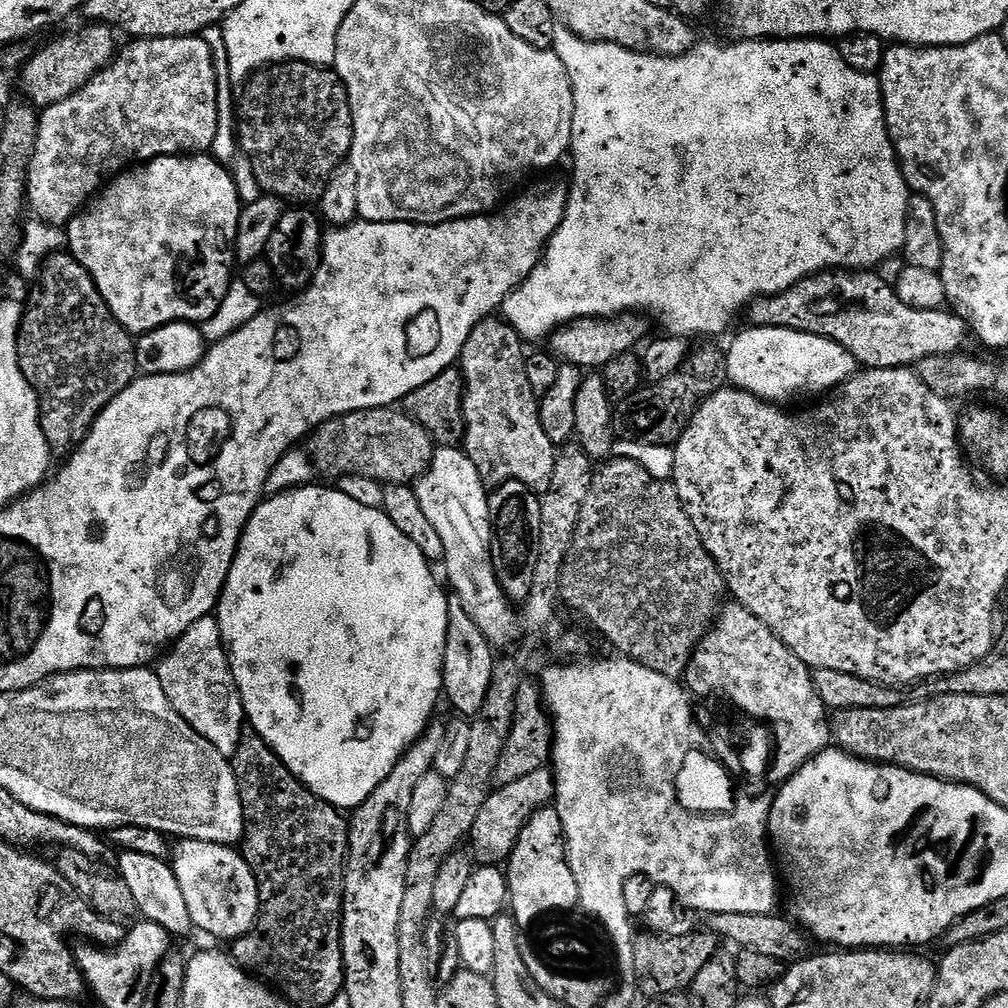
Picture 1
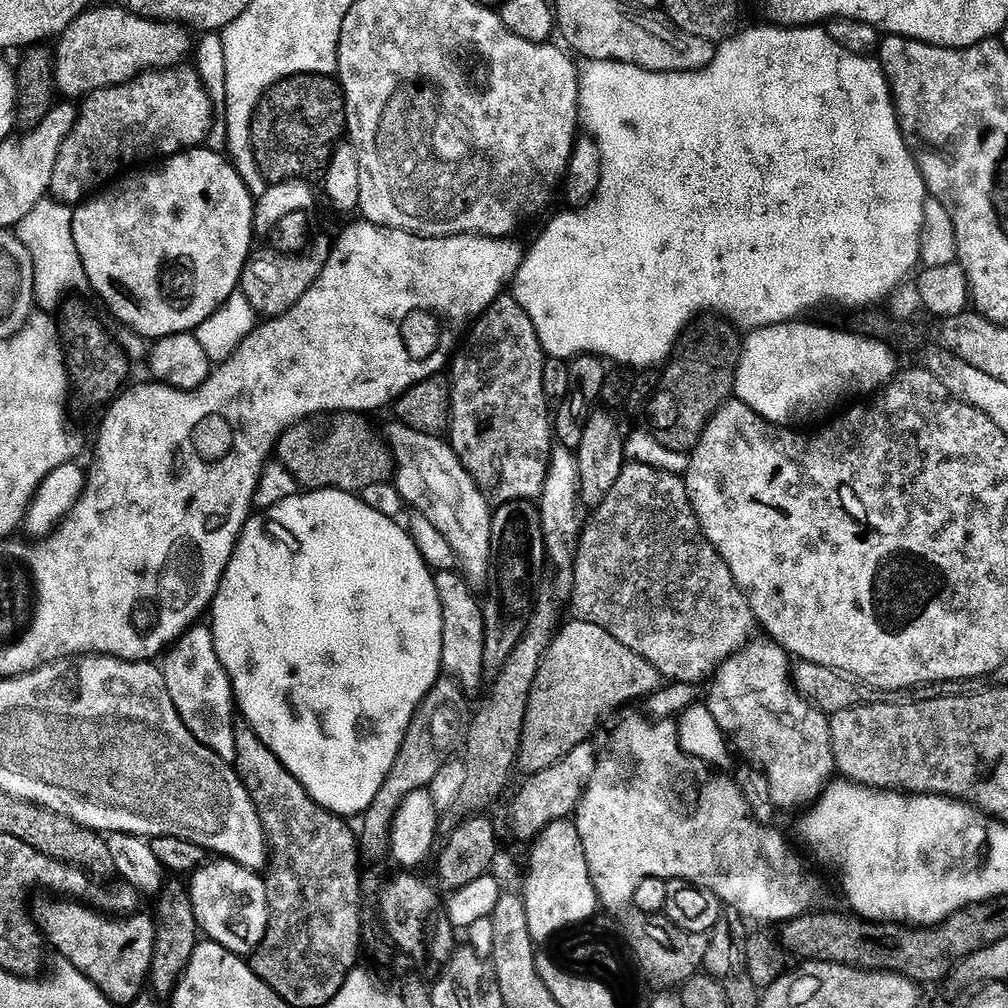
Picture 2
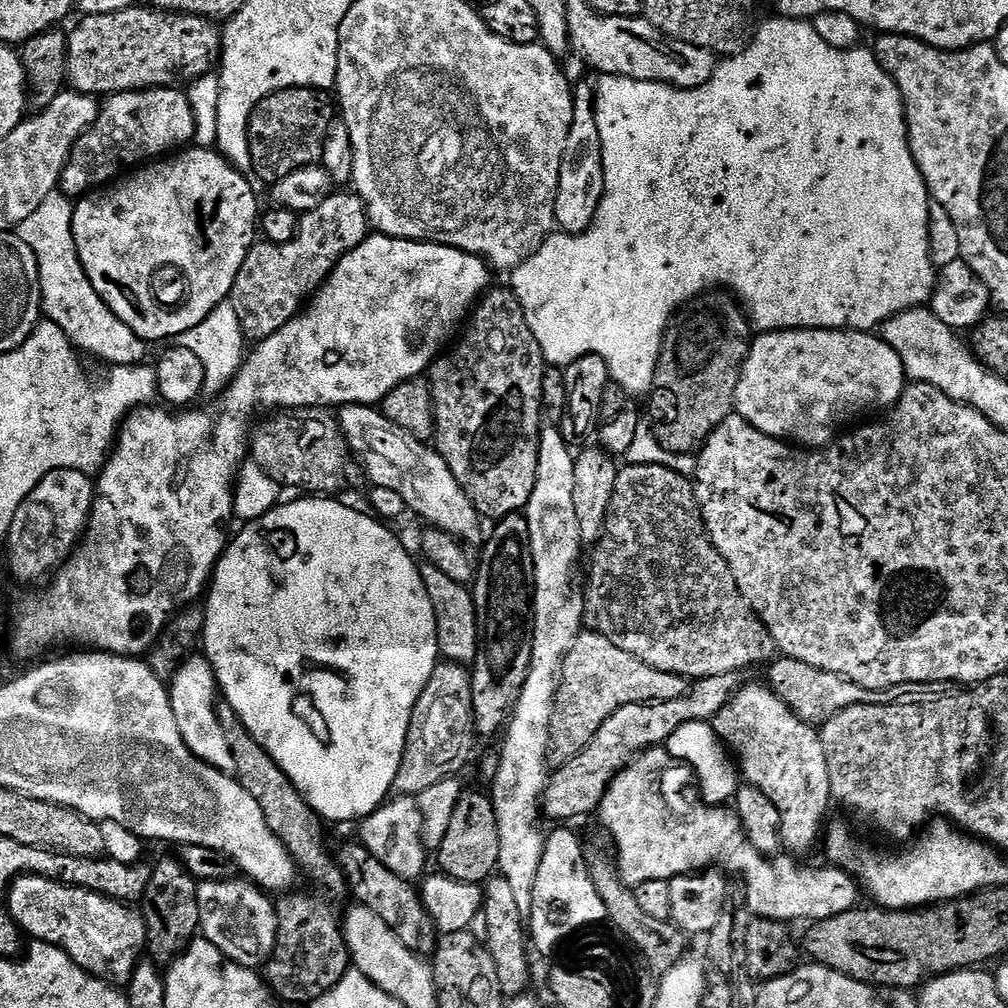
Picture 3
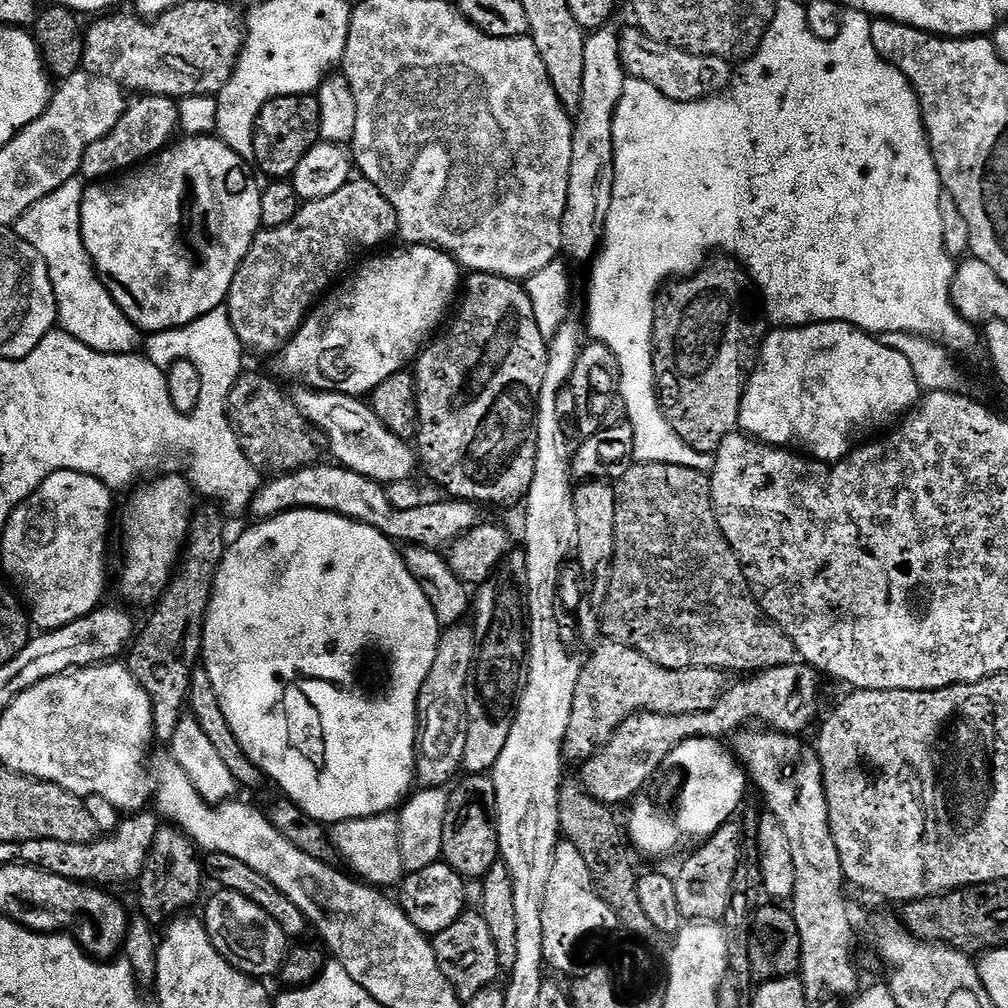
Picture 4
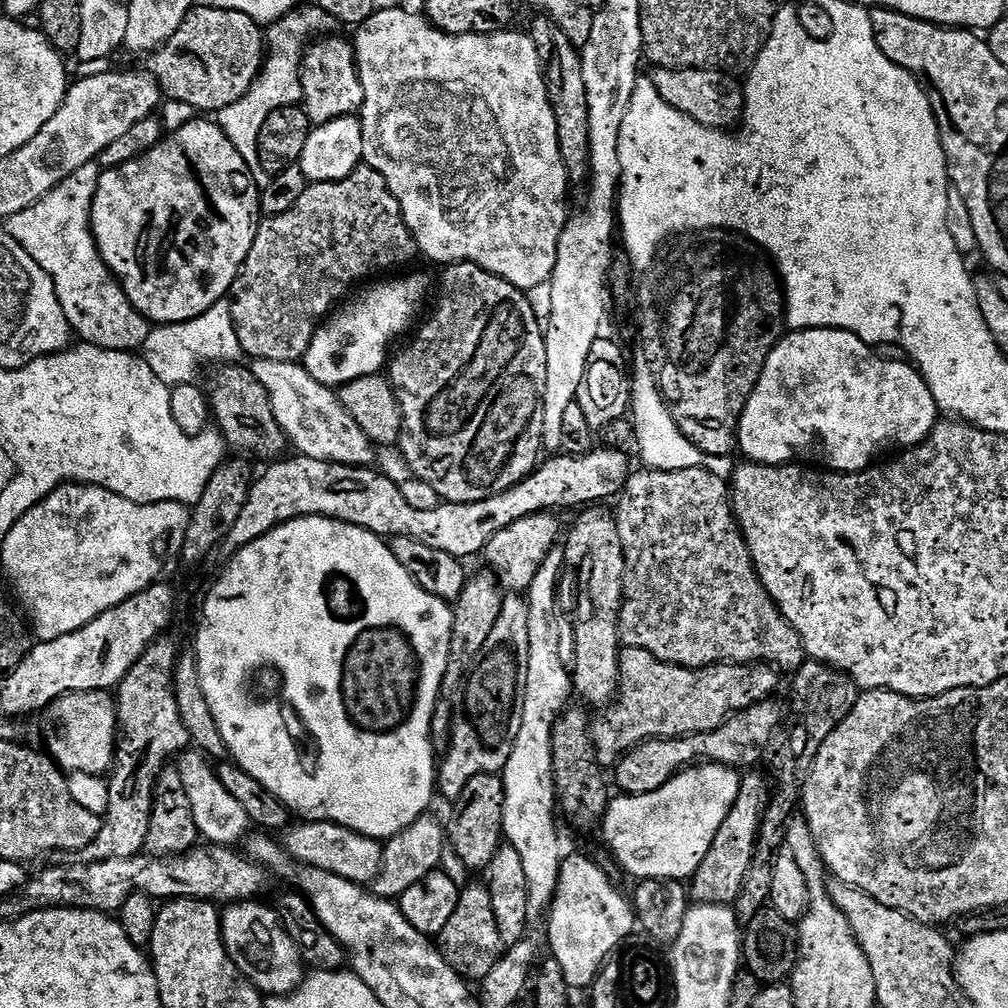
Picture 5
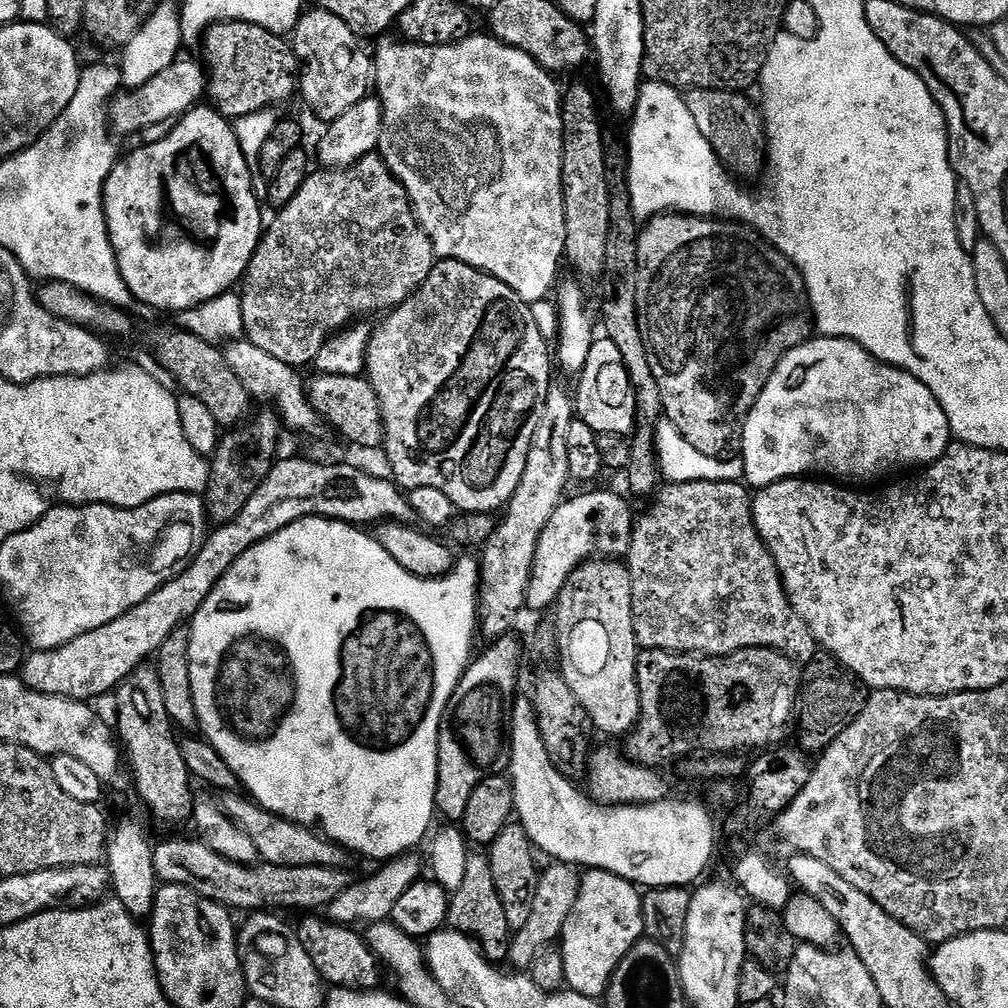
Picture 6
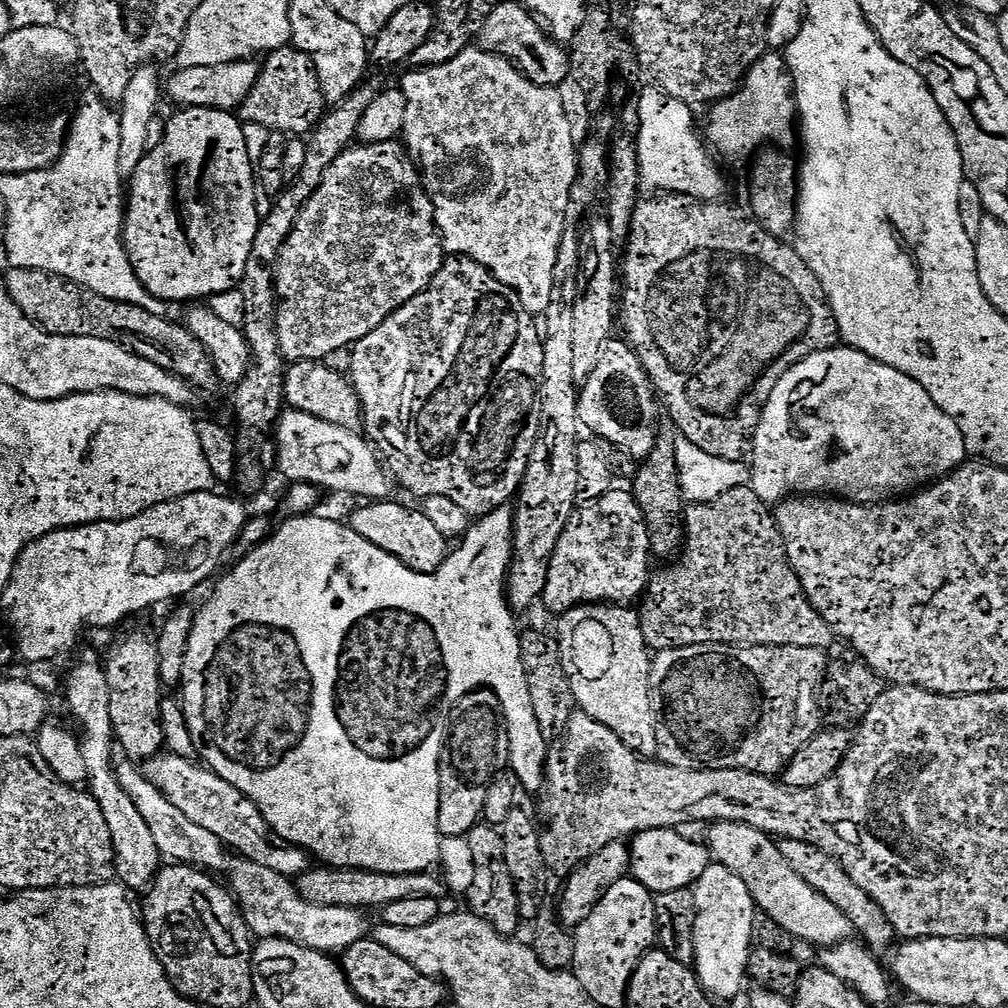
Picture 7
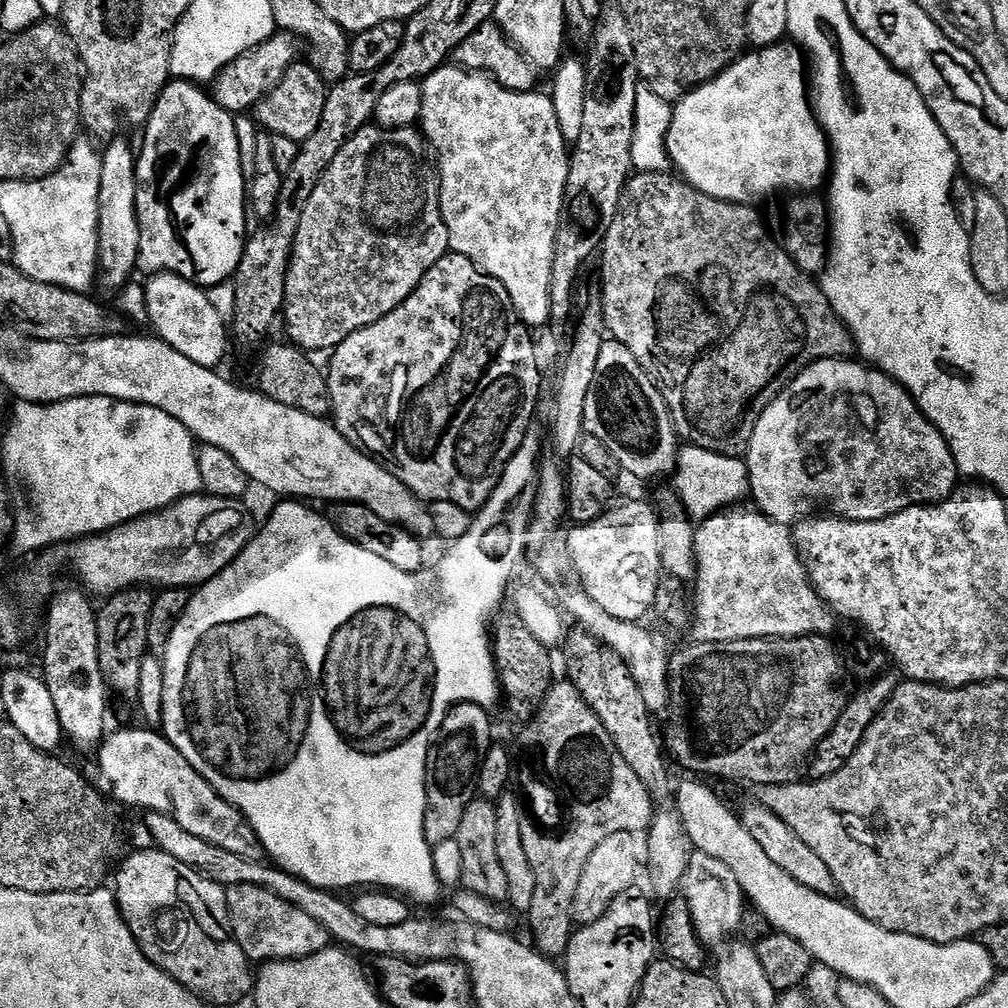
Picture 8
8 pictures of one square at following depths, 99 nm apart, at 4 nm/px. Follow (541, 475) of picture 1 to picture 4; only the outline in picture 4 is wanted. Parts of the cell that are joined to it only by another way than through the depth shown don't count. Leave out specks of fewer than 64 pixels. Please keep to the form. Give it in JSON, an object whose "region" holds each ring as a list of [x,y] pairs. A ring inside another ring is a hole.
{"region":[[[474,272],[463,281],[462,292],[456,321],[447,325],[448,333],[437,335],[414,361],[418,406],[414,448],[423,471],[425,468],[429,478],[441,484],[449,497],[480,506],[508,504],[519,496],[521,499],[534,478],[536,397],[546,374],[549,341],[538,330],[534,306],[523,283],[489,272]]]}

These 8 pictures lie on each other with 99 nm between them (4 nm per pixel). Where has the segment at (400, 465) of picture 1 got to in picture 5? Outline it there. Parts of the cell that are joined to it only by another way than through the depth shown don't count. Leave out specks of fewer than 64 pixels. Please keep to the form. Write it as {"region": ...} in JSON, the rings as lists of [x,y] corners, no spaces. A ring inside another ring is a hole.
{"region":[[[225,363],[211,369],[213,372],[209,374],[208,384],[206,383],[208,407],[214,417],[215,427],[224,437],[229,449],[237,448],[240,451],[237,453],[257,456],[263,462],[272,462],[285,455],[286,437],[274,418],[266,386],[262,386],[262,382],[254,378],[251,367],[244,365],[243,368],[241,364]]]}

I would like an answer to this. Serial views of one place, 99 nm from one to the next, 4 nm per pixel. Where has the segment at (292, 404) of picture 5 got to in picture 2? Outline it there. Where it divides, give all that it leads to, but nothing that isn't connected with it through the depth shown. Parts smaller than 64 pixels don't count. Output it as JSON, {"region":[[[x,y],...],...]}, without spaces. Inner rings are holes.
{"region":[[[392,422],[386,439],[394,453],[394,485],[403,503],[413,512],[420,512],[434,525],[434,530],[450,542],[458,561],[458,568],[473,586],[488,579],[490,562],[490,526],[493,509],[480,492],[474,478],[462,466],[451,443],[439,436],[410,430],[399,422]]]}

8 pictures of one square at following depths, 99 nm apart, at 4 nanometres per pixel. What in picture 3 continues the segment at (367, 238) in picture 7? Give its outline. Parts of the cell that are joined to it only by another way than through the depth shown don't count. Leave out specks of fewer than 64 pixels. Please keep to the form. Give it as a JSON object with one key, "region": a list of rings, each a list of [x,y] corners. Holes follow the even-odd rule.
{"region":[[[340,190],[328,196],[317,209],[305,212],[299,217],[296,236],[290,242],[253,243],[252,249],[242,262],[242,270],[238,270],[238,278],[234,282],[230,297],[245,337],[249,341],[259,342],[270,338],[270,334],[282,330],[282,326],[286,326],[286,322],[293,320],[300,309],[307,305],[309,299],[315,296],[316,291],[323,286],[324,279],[331,274],[334,266],[338,266],[342,257],[350,250],[354,250],[354,246],[362,243],[368,235],[370,235],[370,221],[368,206],[364,199],[356,195],[355,191]]]}

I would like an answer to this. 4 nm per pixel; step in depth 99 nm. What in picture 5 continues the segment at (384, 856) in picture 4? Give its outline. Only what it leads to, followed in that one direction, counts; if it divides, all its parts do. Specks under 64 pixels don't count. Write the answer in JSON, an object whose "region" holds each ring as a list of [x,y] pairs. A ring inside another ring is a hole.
{"region":[[[329,820],[293,823],[282,837],[284,851],[296,861],[297,865],[308,864],[309,869],[326,870],[338,878],[346,878],[361,886],[371,885],[382,866],[384,844],[381,841],[358,834],[353,828],[331,824]]]}

